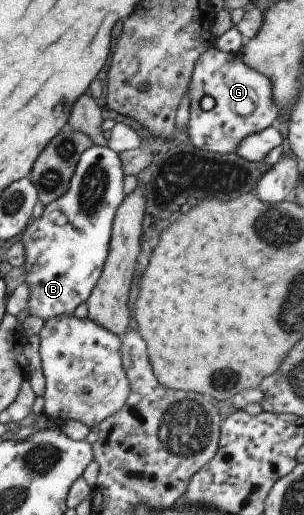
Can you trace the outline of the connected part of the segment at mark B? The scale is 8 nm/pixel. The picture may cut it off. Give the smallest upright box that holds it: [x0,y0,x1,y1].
[21,146,123,319]

